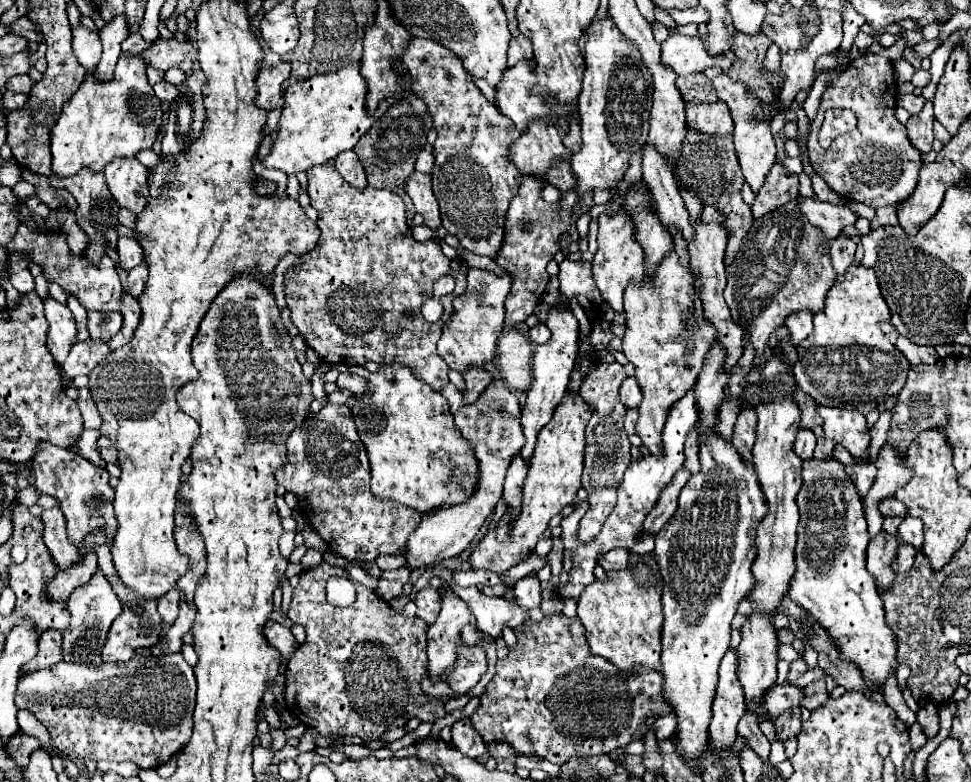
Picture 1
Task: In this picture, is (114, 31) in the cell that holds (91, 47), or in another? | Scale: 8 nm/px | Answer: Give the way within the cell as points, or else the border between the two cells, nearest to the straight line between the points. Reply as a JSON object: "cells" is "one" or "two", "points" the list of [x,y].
{"cells":"two","points":[[92,71],[98,66],[98,63],[100,62],[102,56],[102,44],[98,33]]}

